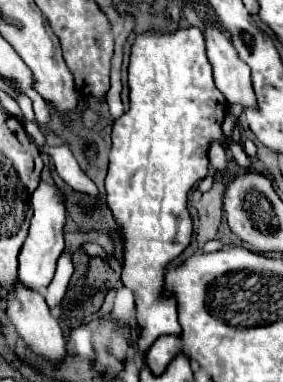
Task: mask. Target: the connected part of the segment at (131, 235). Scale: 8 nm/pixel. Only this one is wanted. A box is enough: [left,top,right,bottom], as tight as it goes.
[106,27,228,359]

